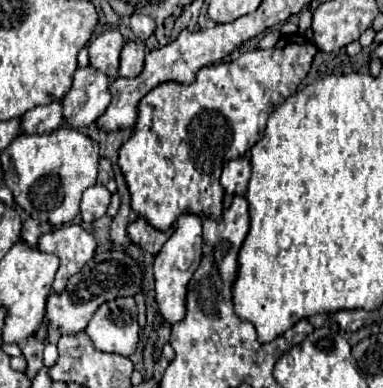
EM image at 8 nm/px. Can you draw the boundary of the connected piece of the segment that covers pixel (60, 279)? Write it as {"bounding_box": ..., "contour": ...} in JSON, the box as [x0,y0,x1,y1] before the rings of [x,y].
{"bounding_box":[38,223,96,293],"contour":[[[64,223],[60,227],[54,227],[46,235],[40,237],[38,247],[42,251],[54,253],[60,257],[60,269],[56,273],[52,293],[64,291],[68,279],[78,273],[96,251],[96,239],[94,235],[76,223]]]}

